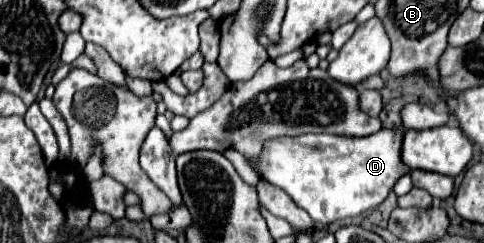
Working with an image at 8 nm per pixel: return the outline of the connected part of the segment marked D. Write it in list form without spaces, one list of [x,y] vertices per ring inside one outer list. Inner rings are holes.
[[[383,128],[365,138],[335,134],[279,136],[263,142],[261,154],[249,160],[249,166],[259,178],[285,190],[317,226],[329,226],[343,218],[369,214],[387,198],[397,176],[409,170],[401,164],[401,136],[403,128]]]

